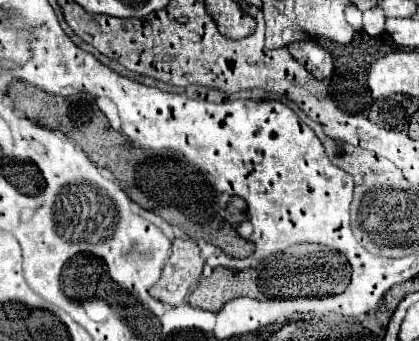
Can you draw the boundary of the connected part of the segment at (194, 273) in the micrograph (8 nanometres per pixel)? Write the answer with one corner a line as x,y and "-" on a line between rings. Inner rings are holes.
174,239
172,255
162,271
160,281
150,287
150,295
168,305
186,303
190,285
202,275
204,259
194,239

